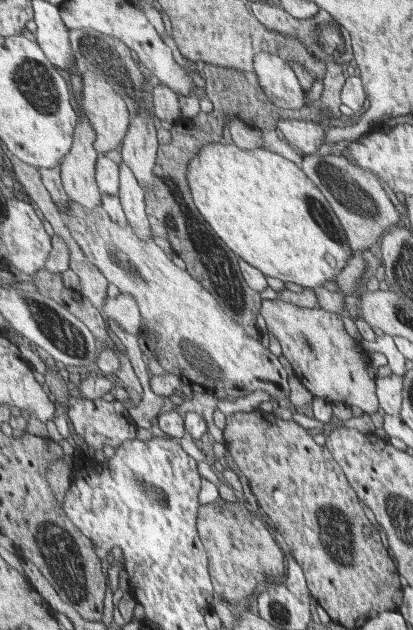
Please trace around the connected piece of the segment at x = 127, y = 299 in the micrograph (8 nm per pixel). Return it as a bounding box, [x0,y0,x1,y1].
[104,293,144,336]

